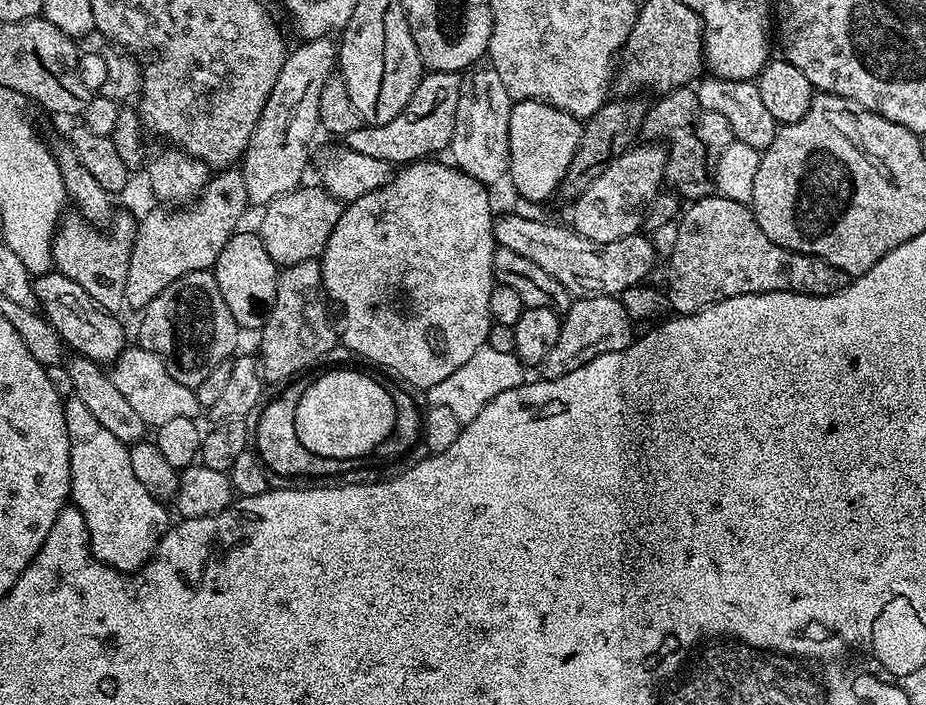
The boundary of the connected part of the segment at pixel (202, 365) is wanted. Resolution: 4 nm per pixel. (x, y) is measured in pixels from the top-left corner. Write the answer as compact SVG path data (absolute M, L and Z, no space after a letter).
M208 270L191 272L166 286L166 290L162 290L162 294L154 298L154 302L142 309L141 316L144 317L140 320L139 347L162 357L166 362L166 370L170 370L170 374L174 374L174 378L178 378L182 386L193 390L206 379L210 370L214 370L214 366L225 363L237 351L236 339L242 336L241 329L237 328L234 322L234 314L230 314L226 302L222 302L222 290L218 290L215 275Z

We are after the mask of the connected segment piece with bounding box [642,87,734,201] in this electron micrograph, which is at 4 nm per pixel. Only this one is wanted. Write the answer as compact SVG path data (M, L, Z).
M691 87L675 88L672 92L663 93L657 100L660 101L654 106L652 104L644 116L642 136L648 142L669 140L672 143L666 148L667 183L669 185L672 183L677 188L673 189L689 201L701 200L703 196L713 195L714 161L720 151L734 139L730 122L726 122L722 114L706 110L706 106L698 102L695 91Z

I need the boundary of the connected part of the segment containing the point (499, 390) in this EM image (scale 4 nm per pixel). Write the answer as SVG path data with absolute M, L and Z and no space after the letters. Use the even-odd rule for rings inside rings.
M485 346L476 351L462 366L458 366L454 374L449 374L447 378L442 378L442 382L426 389L427 403L446 406L446 410L451 410L454 418L458 418L458 422L463 426L474 422L474 418L478 418L478 414L486 410L489 402L498 398L498 394L506 394L506 390L514 390L525 384L524 372L526 366L516 357L515 352L501 354L498 350L490 350Z

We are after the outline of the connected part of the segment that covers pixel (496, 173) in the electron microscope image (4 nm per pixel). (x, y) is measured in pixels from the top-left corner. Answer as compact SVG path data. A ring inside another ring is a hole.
M490 66L473 74L466 89L461 91L455 110L454 130L450 145L451 163L486 186L493 186L508 176L510 162L510 114L513 98L506 90L498 72Z

